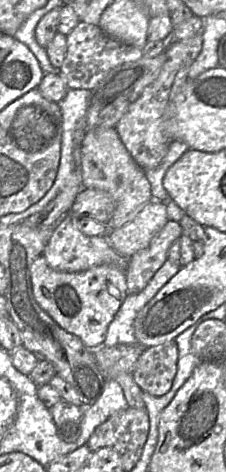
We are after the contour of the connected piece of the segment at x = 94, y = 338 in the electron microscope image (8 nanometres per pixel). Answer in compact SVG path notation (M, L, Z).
M40 256L33 262L30 273L34 299L42 310L62 329L77 336L88 349L104 346L108 326L128 296L126 272L111 265L98 265L81 272L61 272L51 268Z

